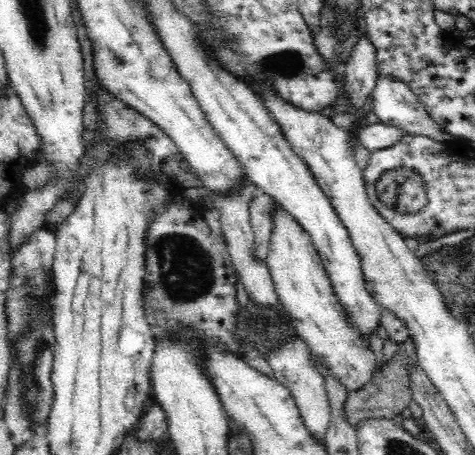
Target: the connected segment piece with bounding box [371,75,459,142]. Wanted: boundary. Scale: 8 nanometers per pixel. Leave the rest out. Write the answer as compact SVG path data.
M380 75L371 95L373 98L372 111L378 116L378 122L400 127L400 129L404 129L406 134L424 135L438 142L459 141L450 132L446 132L438 123L432 120L425 106L406 83L398 79L392 79L392 77Z

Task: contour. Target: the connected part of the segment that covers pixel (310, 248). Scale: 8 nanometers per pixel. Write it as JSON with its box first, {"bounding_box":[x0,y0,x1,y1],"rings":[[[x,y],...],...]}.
{"bounding_box":[265,203,380,392],"rings":[[[274,203],[270,248],[265,265],[269,268],[280,304],[290,316],[297,336],[310,352],[322,359],[330,375],[340,379],[348,392],[360,390],[380,370],[380,364],[375,361],[370,344],[366,347],[368,343],[362,341],[338,303],[310,235],[290,213],[282,209],[282,205]]]}

